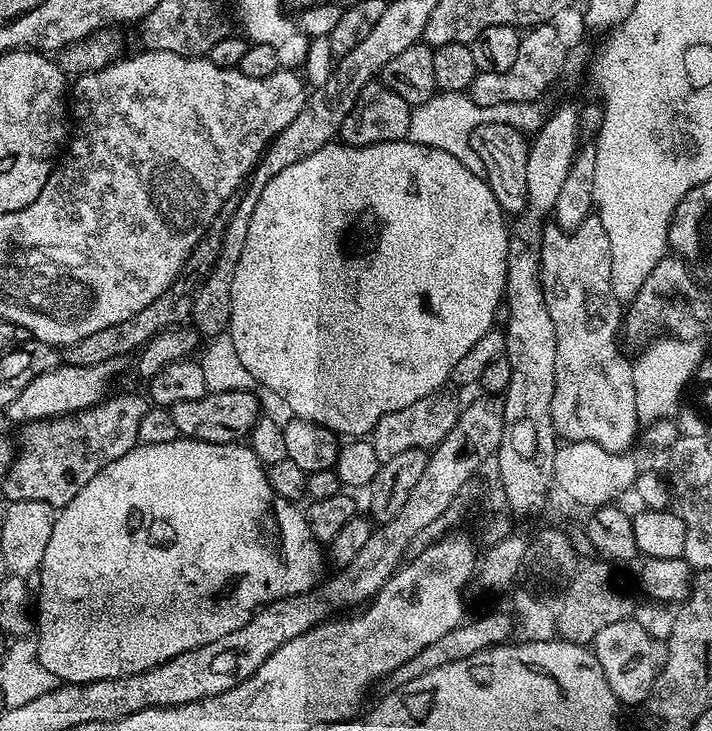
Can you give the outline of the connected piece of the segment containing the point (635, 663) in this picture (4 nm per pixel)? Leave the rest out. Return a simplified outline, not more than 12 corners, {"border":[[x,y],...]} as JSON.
{"border":[[610,622],[592,639],[621,705],[643,705],[658,656],[647,627]]}

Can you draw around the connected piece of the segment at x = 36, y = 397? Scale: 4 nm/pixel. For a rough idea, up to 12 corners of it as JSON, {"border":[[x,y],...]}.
{"border":[[125,357],[61,363],[6,409],[16,426],[99,404]]}

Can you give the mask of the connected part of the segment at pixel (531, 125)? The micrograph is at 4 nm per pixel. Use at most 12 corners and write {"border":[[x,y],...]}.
{"border":[[438,92],[411,109],[407,139],[482,174],[471,134],[482,124],[539,132],[536,102],[478,107]]}

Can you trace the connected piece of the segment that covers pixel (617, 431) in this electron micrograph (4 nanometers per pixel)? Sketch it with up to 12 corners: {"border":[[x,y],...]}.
{"border":[[555,350],[553,431],[612,453],[640,426],[633,363]]}

